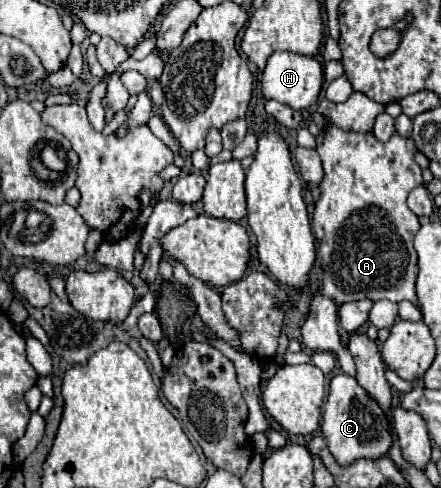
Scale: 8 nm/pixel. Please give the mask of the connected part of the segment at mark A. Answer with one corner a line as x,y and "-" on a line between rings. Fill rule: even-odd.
327,125
324,128
323,144
317,146
317,152
321,156
321,162
323,162
323,180
319,184
321,188
321,196
315,204
315,212
313,212
313,234
317,238
317,244
319,244
319,256
321,256
321,266
323,266
323,292
325,296
333,298
337,304
345,304
345,302
351,302
351,300
363,300
363,298
369,298
369,300
381,300
381,298
387,298
391,302
403,302
403,300
409,300
413,306
419,306
419,300
417,300
417,294
415,294
415,278
417,278
417,254
413,250
413,236
415,232
421,228
417,216
409,210
407,206
407,194
417,188
419,184
423,184
423,178
421,178
421,168
417,166
415,162
415,144
411,144
411,138
403,138
399,136
397,132
387,140
387,142
379,142
375,140
375,136
371,132
360,133
352,131
344,131
335,125

